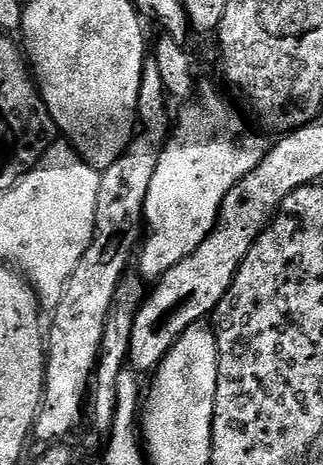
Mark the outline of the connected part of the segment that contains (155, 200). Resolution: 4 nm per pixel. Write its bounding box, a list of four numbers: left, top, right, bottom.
[138,78,272,281]

